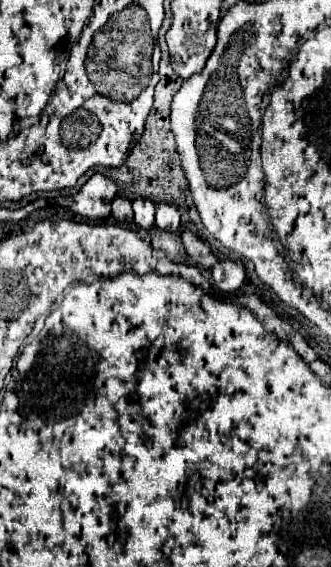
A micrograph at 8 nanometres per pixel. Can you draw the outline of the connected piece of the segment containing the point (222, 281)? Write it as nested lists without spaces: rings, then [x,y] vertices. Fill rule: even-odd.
[[[224,260],[212,268],[212,278],[214,278],[214,284],[222,292],[236,292],[242,288],[246,274],[244,274],[244,266],[240,262]]]

